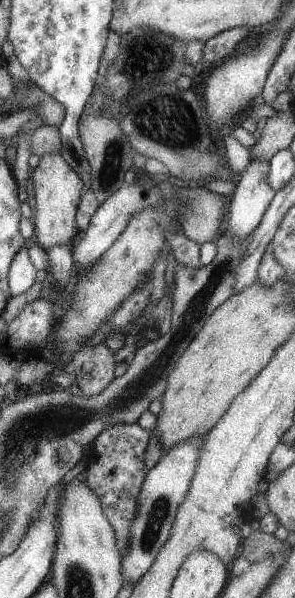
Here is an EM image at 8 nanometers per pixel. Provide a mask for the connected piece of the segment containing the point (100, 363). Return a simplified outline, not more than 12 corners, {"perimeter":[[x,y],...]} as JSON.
{"perimeter":[[84,345],[69,368],[82,395],[95,396],[114,378],[114,351]]}

